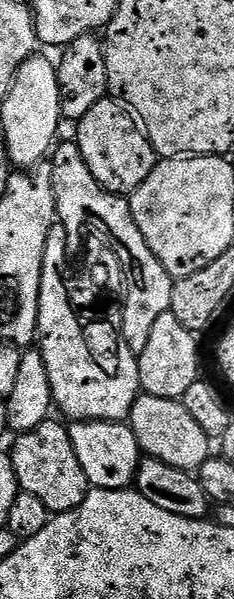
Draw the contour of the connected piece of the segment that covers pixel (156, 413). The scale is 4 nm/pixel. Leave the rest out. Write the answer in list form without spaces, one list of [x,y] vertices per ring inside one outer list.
[[[140,395],[131,407],[129,417],[131,429],[135,431],[135,437],[140,449],[150,459],[160,460],[174,468],[180,468],[182,472],[194,473],[206,460],[212,459],[212,437],[197,426],[193,414],[185,410],[185,406],[179,400],[166,400],[156,396]]]

